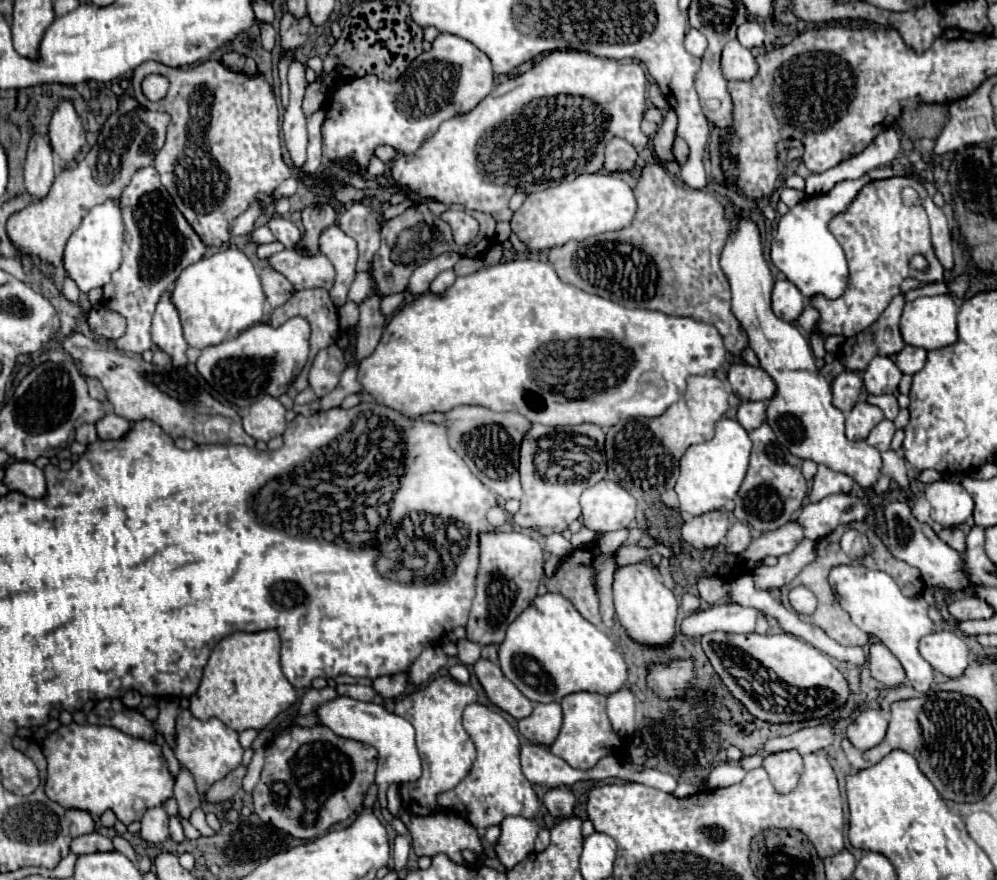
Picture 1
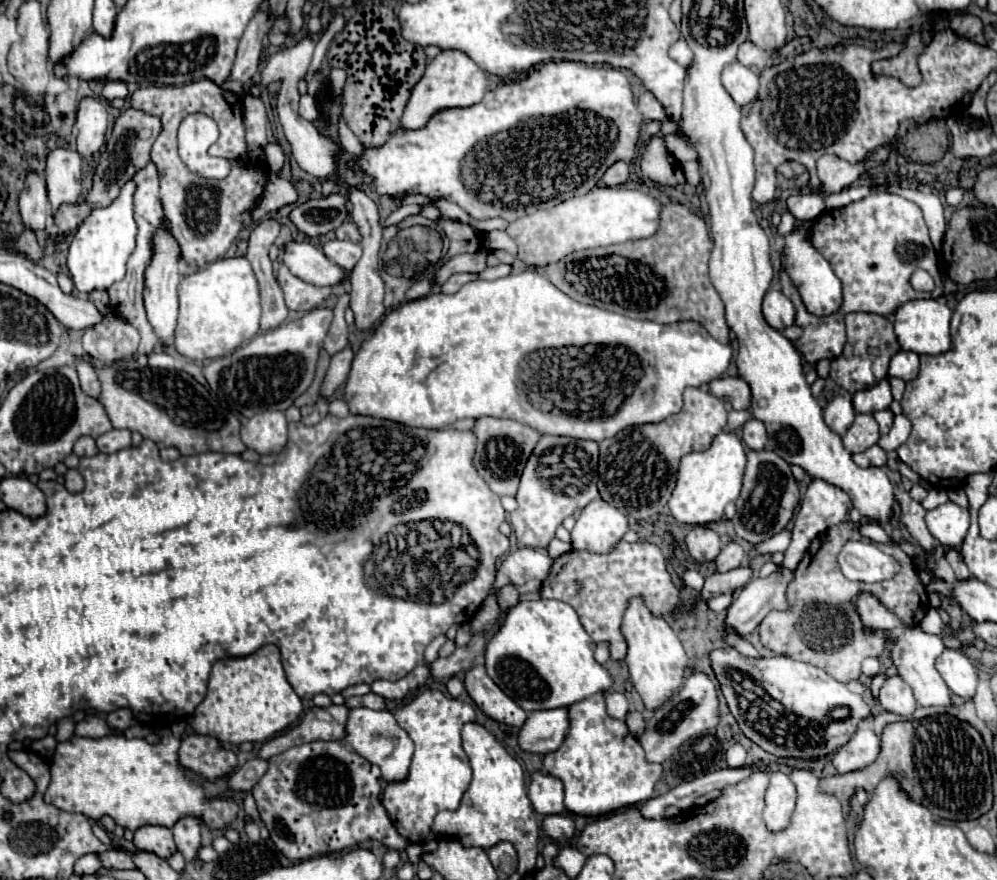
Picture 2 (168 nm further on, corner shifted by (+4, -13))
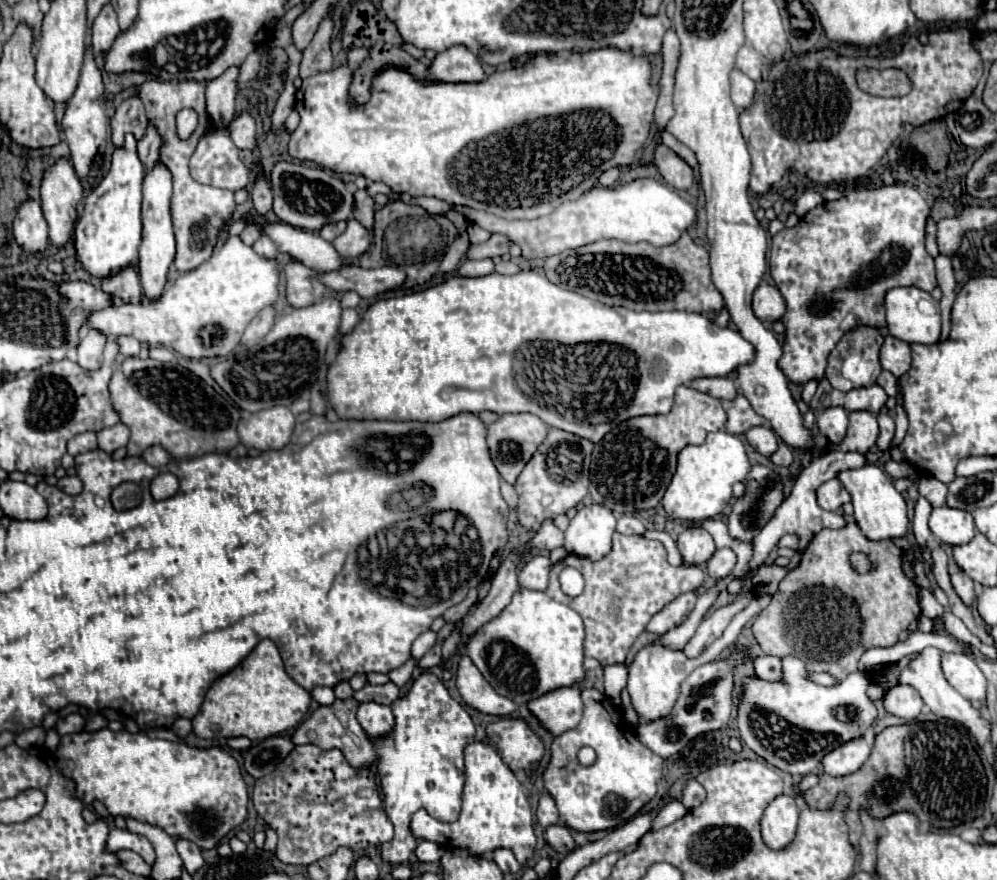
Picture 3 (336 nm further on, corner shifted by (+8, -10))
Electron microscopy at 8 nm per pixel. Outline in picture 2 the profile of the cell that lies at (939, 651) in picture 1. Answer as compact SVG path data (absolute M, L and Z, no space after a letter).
M946 649L936 661L936 669L952 693L964 699L974 697L976 685L978 685L978 673L976 673L974 663L964 651Z

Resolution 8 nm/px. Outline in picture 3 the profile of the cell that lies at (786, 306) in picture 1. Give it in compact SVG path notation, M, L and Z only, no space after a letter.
M760 284L754 292L752 308L754 308L754 314L760 322L774 324L776 320L780 320L784 316L786 302L784 302L784 298L776 286Z

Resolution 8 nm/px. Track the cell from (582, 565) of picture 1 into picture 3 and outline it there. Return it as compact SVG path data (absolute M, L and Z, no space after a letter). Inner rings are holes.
M614 534L612 550L602 560L592 562L588 558L568 554L564 560L552 566L546 594L556 602L562 602L576 610L586 628L584 654L596 658L602 666L622 664L634 640L646 628L650 618L662 610L662 606L676 596L698 590L704 584L704 572L696 566L674 568L666 562L666 548L658 540L648 540L646 536L624 536ZM564 566L578 568L586 580L586 588L580 596L568 598L558 584L558 574Z

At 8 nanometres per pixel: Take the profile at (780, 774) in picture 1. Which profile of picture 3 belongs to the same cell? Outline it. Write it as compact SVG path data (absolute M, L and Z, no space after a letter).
M792 794L776 796L762 814L762 838L766 846L778 850L786 846L796 834L798 810Z

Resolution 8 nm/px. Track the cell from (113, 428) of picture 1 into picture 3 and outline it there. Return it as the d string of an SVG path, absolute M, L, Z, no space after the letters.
M120 422L98 432L98 448L108 454L126 446L128 440L130 440L130 430L128 430L128 426L124 426Z

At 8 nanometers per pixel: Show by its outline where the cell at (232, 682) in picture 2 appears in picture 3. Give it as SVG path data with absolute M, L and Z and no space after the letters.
M262 640L236 668L214 680L198 714L192 718L194 734L206 740L244 736L264 740L296 728L310 706L310 692L298 686L286 672L280 652L272 640Z

